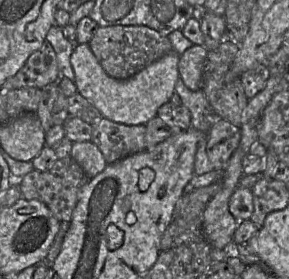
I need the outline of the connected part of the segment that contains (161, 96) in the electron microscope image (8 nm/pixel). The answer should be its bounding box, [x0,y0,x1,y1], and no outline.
[70,43,180,125]

